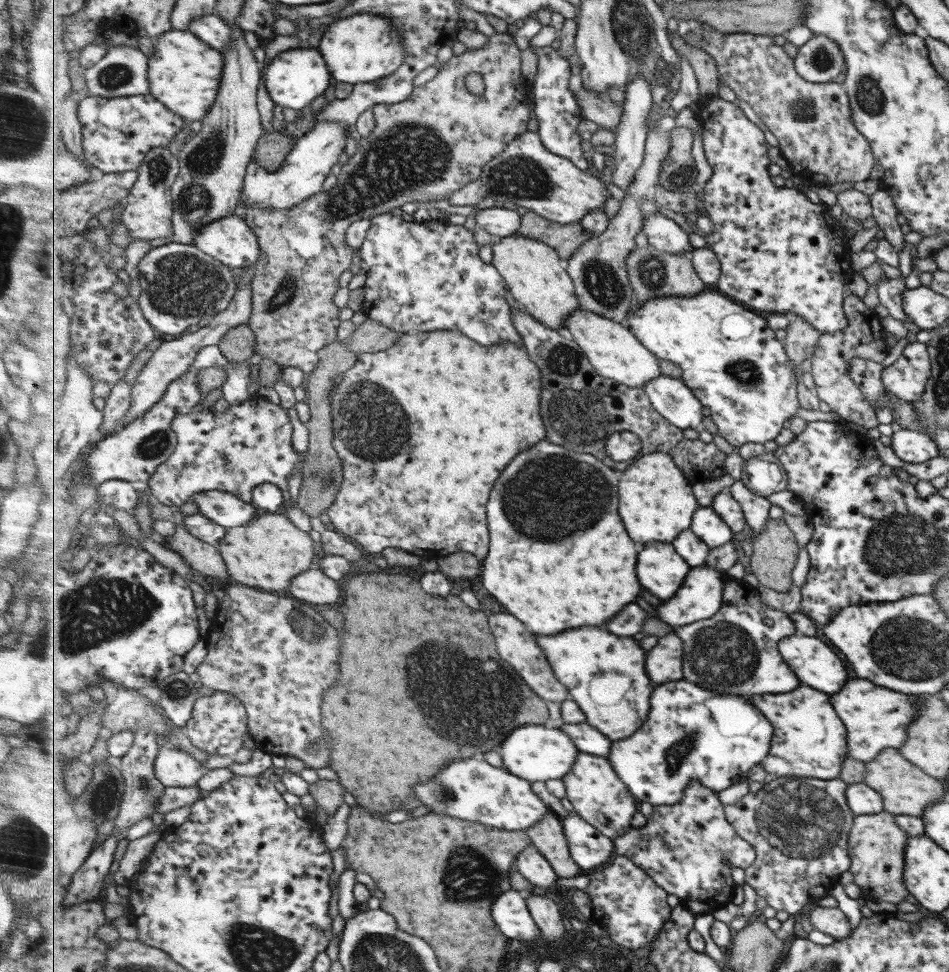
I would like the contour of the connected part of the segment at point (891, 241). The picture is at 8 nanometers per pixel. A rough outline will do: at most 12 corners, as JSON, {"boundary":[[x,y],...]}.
{"boundary":[[879,188],[870,196],[872,217],[898,254],[903,247],[898,211],[891,195]]}

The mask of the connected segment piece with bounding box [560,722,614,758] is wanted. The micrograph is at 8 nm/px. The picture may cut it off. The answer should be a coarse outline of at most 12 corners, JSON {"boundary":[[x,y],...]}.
{"boundary":[[588,723],[560,729],[581,752],[607,758],[613,740]]}

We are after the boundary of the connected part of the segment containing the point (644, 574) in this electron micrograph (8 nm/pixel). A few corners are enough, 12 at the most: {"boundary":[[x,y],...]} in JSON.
{"boundary":[[674,544],[639,554],[639,580],[663,601],[693,569]]}

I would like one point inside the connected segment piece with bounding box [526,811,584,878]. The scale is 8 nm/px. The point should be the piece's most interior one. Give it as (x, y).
(548, 835)

